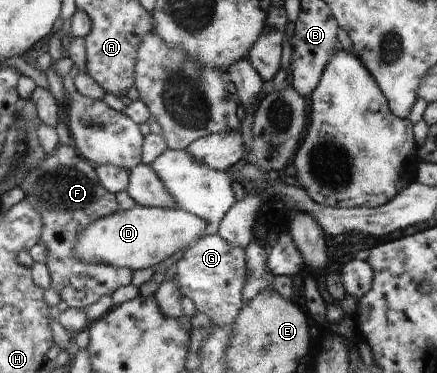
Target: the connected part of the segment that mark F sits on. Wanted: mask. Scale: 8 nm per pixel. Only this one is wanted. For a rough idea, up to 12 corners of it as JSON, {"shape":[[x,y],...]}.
{"shape":[[59,142],[18,186],[44,218],[51,287],[83,309],[130,268],[75,258],[75,233],[119,209]]}

